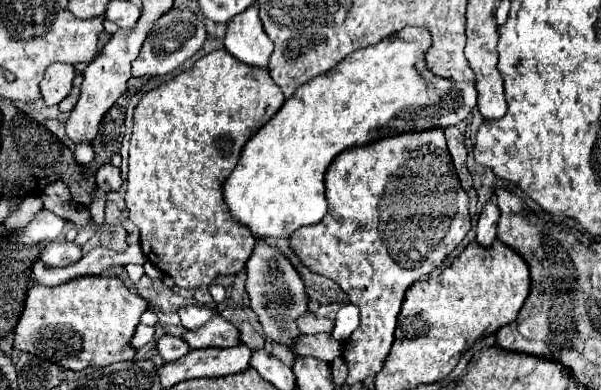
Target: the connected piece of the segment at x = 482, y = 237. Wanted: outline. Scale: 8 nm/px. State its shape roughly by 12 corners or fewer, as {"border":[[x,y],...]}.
{"border":[[493,201],[483,205],[477,241],[489,247],[499,223],[499,207]]}

